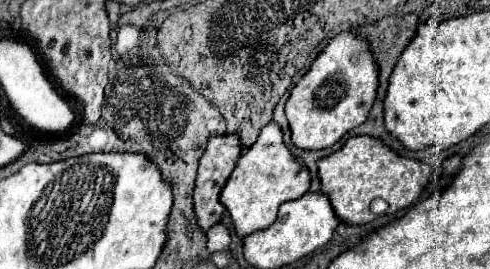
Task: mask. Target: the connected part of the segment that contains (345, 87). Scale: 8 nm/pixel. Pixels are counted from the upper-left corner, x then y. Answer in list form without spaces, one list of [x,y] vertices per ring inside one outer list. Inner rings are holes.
[[[351,32],[337,34],[315,58],[307,74],[295,84],[285,102],[291,142],[299,150],[323,150],[333,146],[341,136],[367,120],[375,96],[377,64],[369,52],[367,40],[361,40]]]

